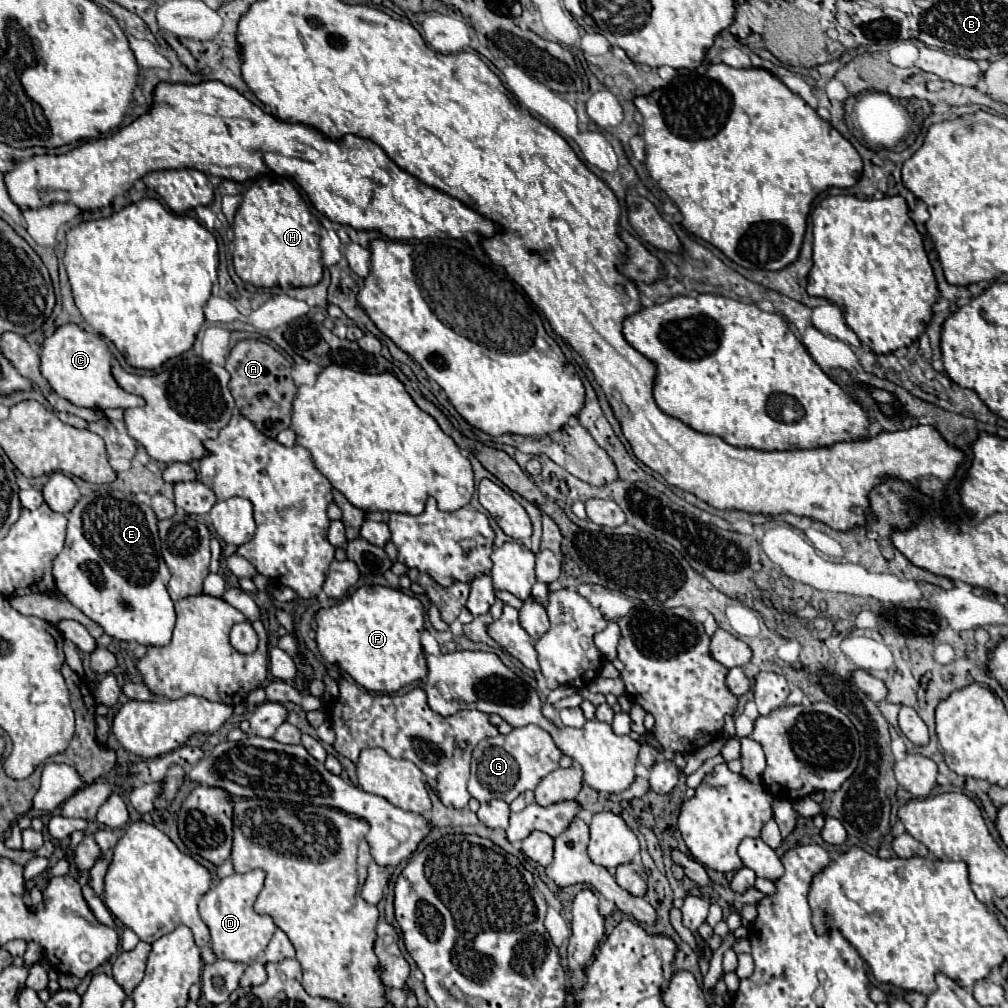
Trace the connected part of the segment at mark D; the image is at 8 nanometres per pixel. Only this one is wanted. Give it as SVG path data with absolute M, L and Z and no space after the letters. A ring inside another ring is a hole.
M250 870L246 874L234 872L232 876L222 878L216 886L212 886L200 900L198 910L206 926L210 928L210 946L218 954L218 958L228 958L236 962L252 962L256 960L268 946L276 924L270 916L254 912L254 902L258 892L264 886L264 870Z

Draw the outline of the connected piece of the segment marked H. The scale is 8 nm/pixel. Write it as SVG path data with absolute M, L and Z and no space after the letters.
M260 178L244 194L233 221L236 274L254 286L314 286L324 266L320 252L320 222L312 222L310 208L288 178Z

